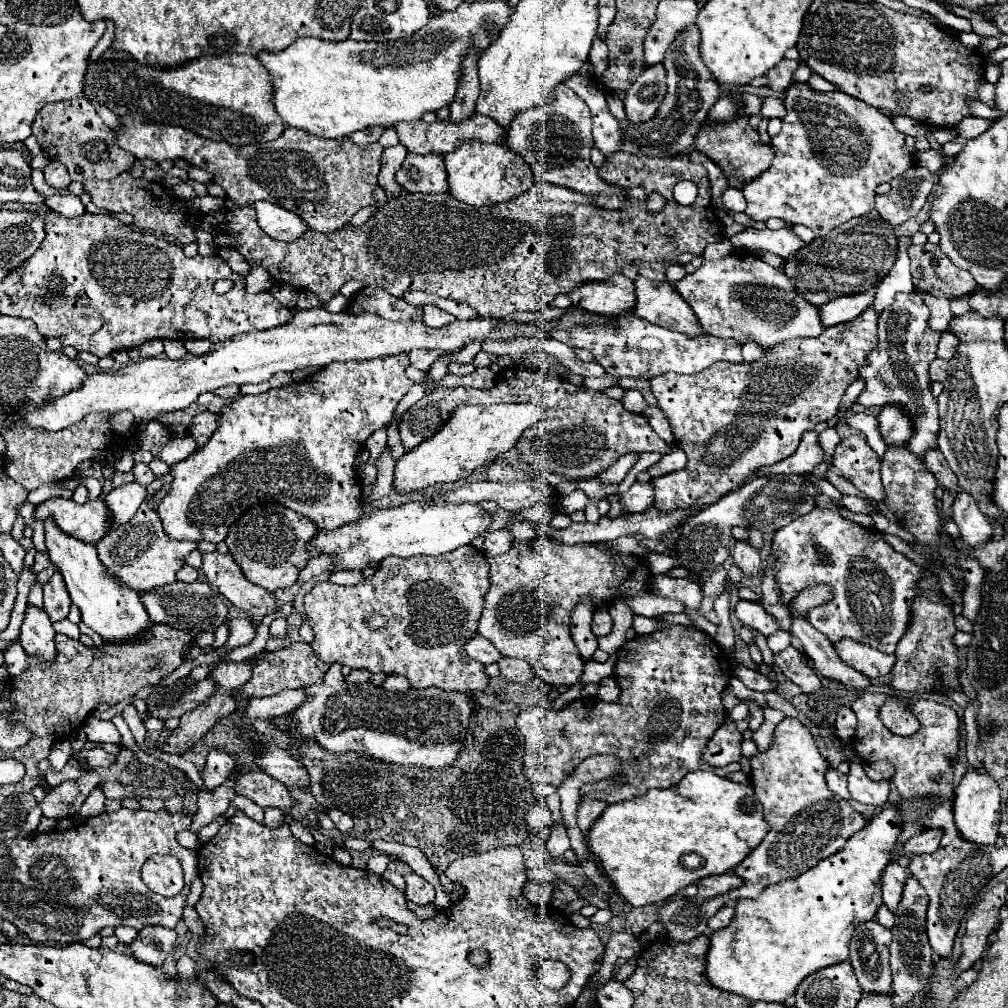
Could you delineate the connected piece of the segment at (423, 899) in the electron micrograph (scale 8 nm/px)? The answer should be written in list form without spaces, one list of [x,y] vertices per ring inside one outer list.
[[[408,873],[404,875],[404,879],[406,879],[406,897],[410,901],[414,901],[416,905],[428,905],[434,901],[434,887],[420,875]]]

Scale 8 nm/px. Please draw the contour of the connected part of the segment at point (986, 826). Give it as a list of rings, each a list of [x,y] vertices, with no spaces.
[[[984,767],[966,769],[966,773],[962,775],[954,797],[954,819],[958,831],[968,841],[984,843],[984,845],[996,843],[998,823],[1000,823],[1000,787]]]

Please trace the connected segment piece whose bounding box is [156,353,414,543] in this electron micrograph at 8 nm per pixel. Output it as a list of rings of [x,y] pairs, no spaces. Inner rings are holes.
[[[402,353],[402,355],[390,355],[390,357],[382,357],[382,359],[370,359],[370,361],[346,361],[346,363],[330,363],[328,367],[320,369],[316,375],[308,377],[308,379],[302,379],[298,383],[290,383],[286,387],[278,387],[278,389],[270,389],[262,395],[246,395],[242,401],[238,403],[230,403],[226,407],[220,409],[222,417],[220,417],[220,425],[218,425],[218,431],[214,431],[214,435],[210,437],[210,441],[198,449],[194,455],[190,455],[188,459],[176,463],[170,467],[170,475],[172,475],[172,485],[166,493],[166,497],[158,503],[156,507],[156,513],[162,521],[162,527],[166,531],[166,535],[170,539],[176,539],[176,541],[210,541],[210,543],[220,543],[224,541],[226,533],[228,533],[228,527],[242,515],[242,511],[246,511],[250,505],[256,505],[256,503],[282,503],[298,513],[302,513],[304,517],[312,517],[312,521],[320,527],[320,529],[338,529],[350,521],[356,521],[362,513],[362,507],[360,507],[360,493],[362,493],[362,479],[354,473],[354,459],[358,457],[358,453],[364,449],[364,443],[366,439],[386,427],[396,411],[396,405],[398,401],[410,391],[410,387],[414,385],[406,375],[404,375],[404,369],[408,365],[408,355]]]

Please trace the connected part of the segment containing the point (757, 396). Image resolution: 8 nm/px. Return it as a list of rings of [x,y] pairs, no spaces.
[[[870,305],[866,309],[866,313],[860,313],[854,321],[848,321],[848,323],[840,323],[840,325],[832,325],[832,327],[826,327],[824,333],[820,337],[800,337],[800,339],[790,339],[790,341],[784,341],[782,345],[774,345],[770,349],[764,351],[764,357],[756,363],[730,363],[730,361],[718,361],[714,365],[710,365],[710,369],[704,369],[702,373],[696,373],[696,375],[678,375],[678,373],[664,373],[664,375],[658,375],[658,377],[652,377],[650,379],[650,385],[652,385],[652,395],[656,397],[658,401],[658,407],[664,411],[664,415],[668,417],[670,421],[670,429],[674,433],[674,441],[682,447],[682,451],[688,455],[688,463],[682,471],[674,471],[674,473],[668,473],[664,477],[658,477],[658,479],[652,479],[654,481],[654,487],[656,487],[656,497],[654,497],[654,507],[660,509],[662,513],[670,511],[670,509],[676,509],[676,507],[682,507],[682,509],[692,509],[692,513],[716,503],[722,495],[730,493],[732,489],[744,485],[748,479],[750,479],[750,473],[754,473],[754,469],[762,467],[762,465],[774,465],[786,457],[790,457],[796,449],[798,449],[798,441],[800,437],[806,433],[806,431],[812,431],[818,423],[822,421],[828,421],[836,415],[838,411],[838,405],[842,401],[842,395],[846,391],[848,385],[852,385],[858,377],[858,367],[866,361],[866,355],[878,345],[878,329],[876,329],[876,319],[878,319],[878,313],[876,313],[876,307]]]

